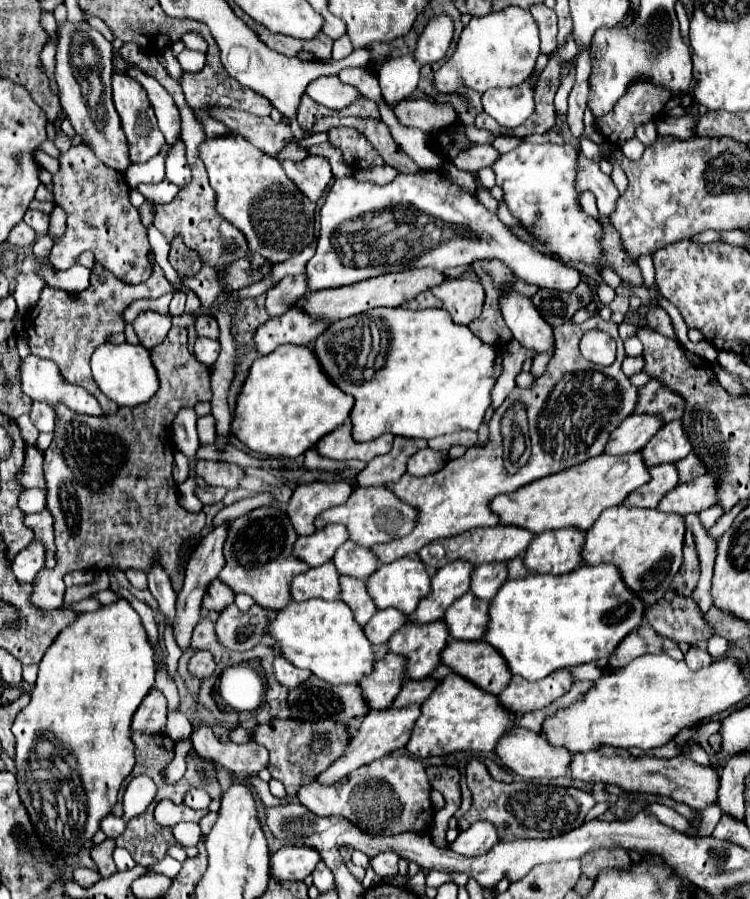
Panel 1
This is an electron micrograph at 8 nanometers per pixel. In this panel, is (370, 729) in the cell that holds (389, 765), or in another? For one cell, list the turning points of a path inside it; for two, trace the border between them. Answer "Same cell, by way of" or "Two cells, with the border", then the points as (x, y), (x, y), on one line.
Two cells, with the border (318, 779), (319, 784), (323, 786), (334, 786), (346, 780), (361, 766), (371, 764), (371, 762), (383, 758), (383, 756), (399, 753)

